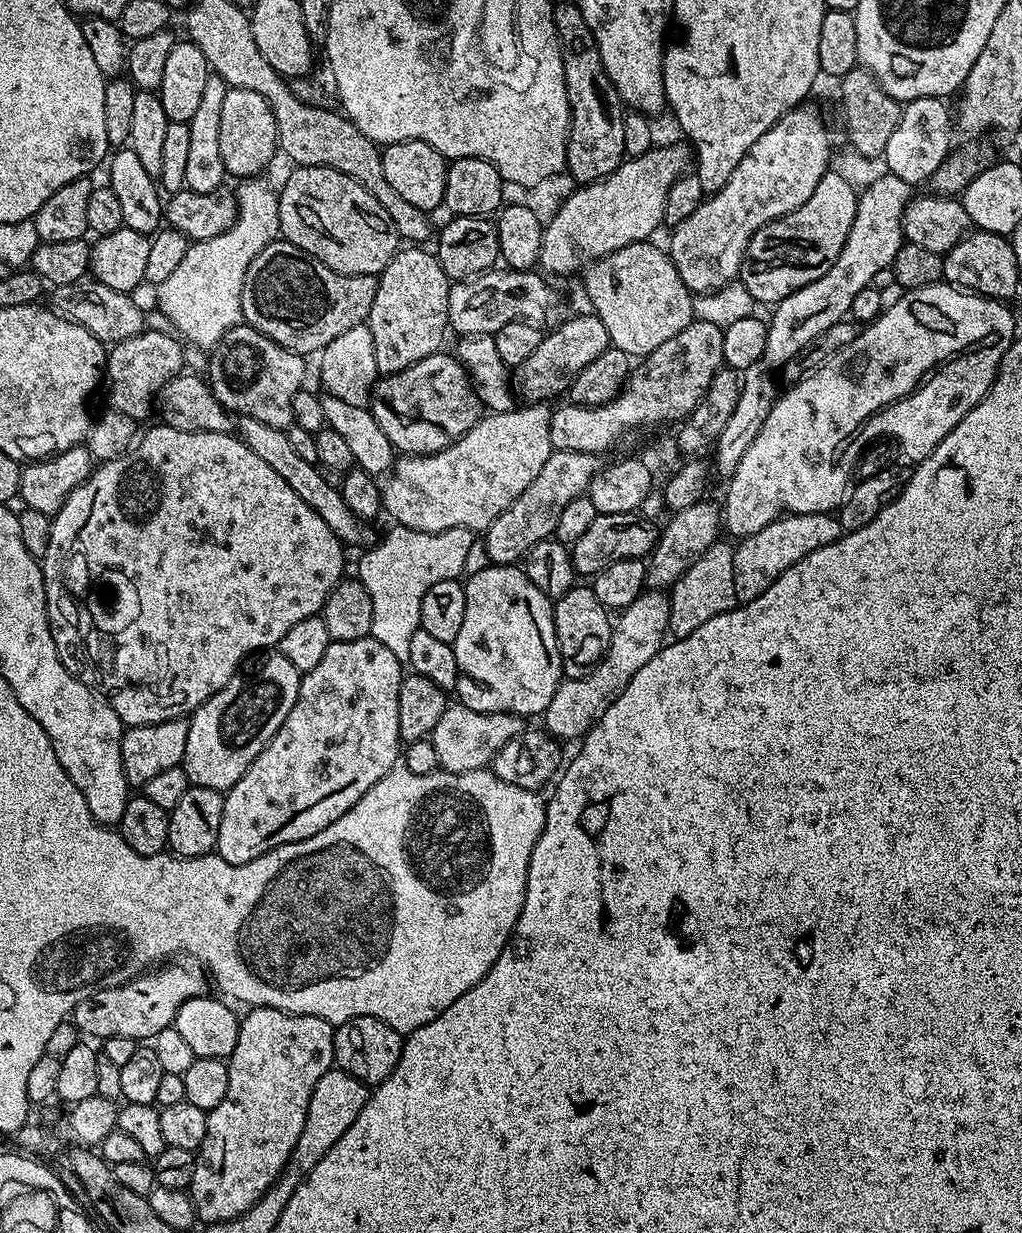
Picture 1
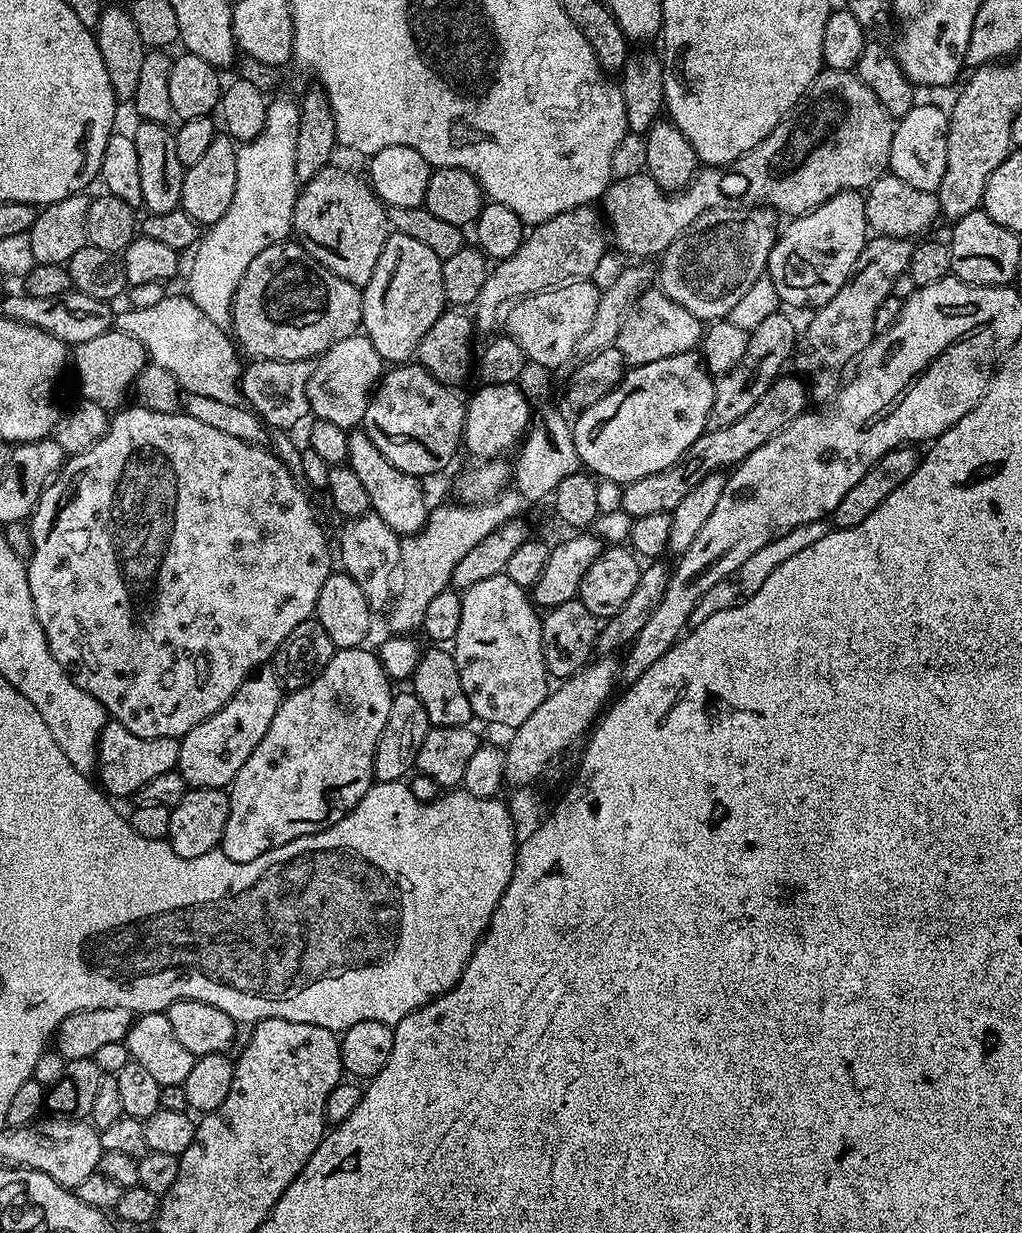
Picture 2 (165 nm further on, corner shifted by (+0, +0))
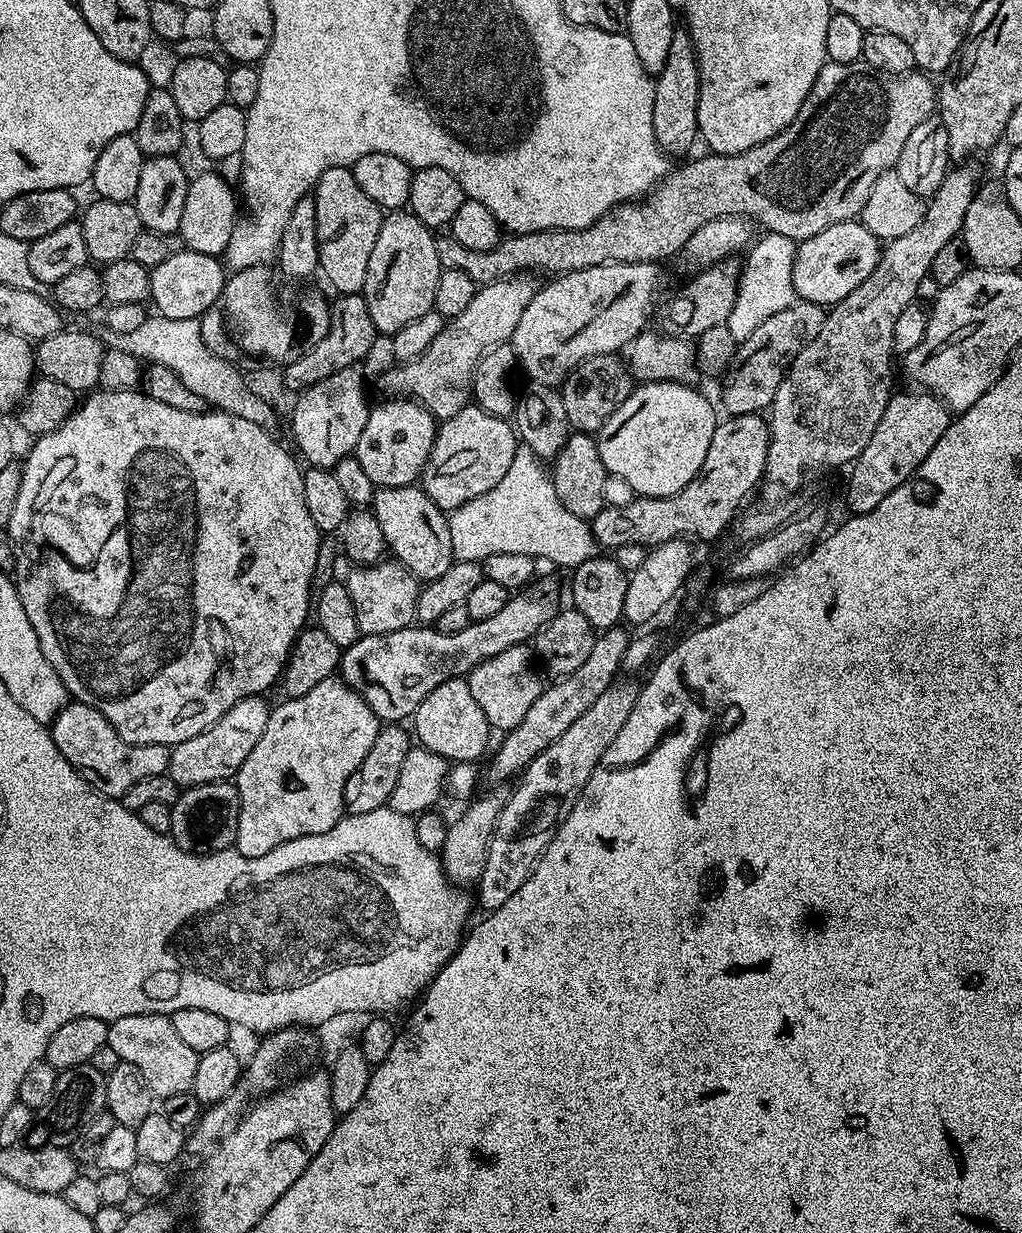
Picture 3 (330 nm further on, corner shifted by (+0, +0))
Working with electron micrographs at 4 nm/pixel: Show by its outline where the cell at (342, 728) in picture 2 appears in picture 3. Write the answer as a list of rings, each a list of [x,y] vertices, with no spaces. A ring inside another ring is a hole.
[[[335,675],[318,682],[310,694],[293,696],[271,709],[266,722],[266,730],[262,730],[262,738],[258,738],[258,746],[250,750],[250,758],[242,762],[236,772],[234,783],[240,799],[235,851],[246,858],[262,858],[270,854],[278,846],[290,842],[294,838],[313,836],[328,832],[338,823],[344,811],[344,791],[346,778],[359,772],[362,758],[370,754],[370,746],[374,746],[374,738],[378,738],[382,722],[366,706],[366,702],[357,694],[343,678]]]

